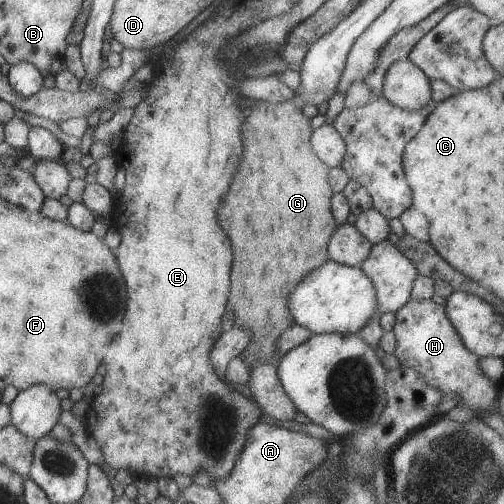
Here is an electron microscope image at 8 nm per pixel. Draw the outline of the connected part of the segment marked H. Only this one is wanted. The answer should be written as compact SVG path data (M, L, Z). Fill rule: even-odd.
M410 298L394 313L395 324L392 332L396 340L393 354L405 368L413 368L419 378L431 388L437 388L442 394L451 393L459 398L457 405L473 410L498 410L500 383L489 380L479 364L479 357L469 352L451 322L443 306L431 299L415 300Z

